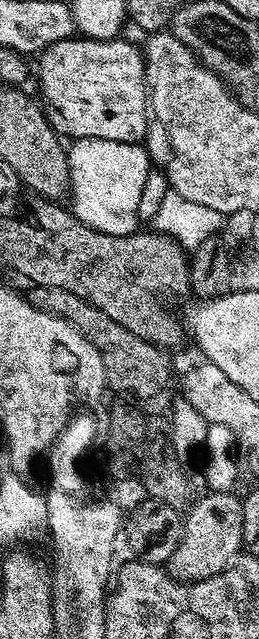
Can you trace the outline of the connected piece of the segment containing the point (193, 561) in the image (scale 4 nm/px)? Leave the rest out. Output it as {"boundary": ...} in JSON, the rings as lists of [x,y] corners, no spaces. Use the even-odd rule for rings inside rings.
{"boundary":[[[207,491],[189,505],[182,525],[182,542],[176,548],[176,554],[168,562],[170,575],[178,580],[203,580],[220,574],[239,559],[243,551],[242,502],[233,491]],[[198,500],[198,501],[197,501]],[[190,512],[190,513],[189,513]],[[238,551],[240,553],[238,553]]]}

